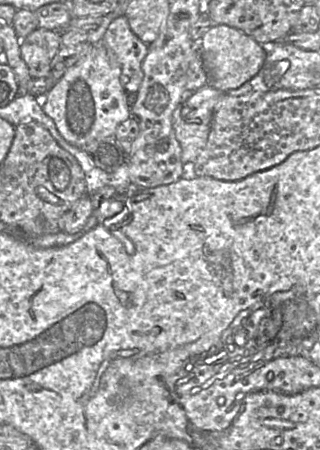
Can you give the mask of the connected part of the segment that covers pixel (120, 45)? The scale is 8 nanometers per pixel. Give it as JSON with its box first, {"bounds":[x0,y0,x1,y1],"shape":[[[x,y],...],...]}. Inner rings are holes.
{"bounds":[101,16,148,94],"shape":[[[125,16],[114,19],[107,28],[101,43],[111,52],[121,69],[120,81],[128,94],[136,94],[143,81],[143,61],[148,45],[131,30]]]}

